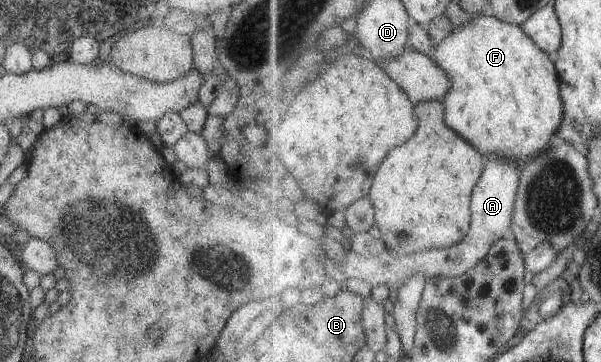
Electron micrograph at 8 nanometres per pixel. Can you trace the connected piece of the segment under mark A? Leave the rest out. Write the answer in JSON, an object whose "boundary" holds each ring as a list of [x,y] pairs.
{"boundary":[[[501,155],[486,157],[487,166],[478,182],[477,188],[471,197],[472,223],[468,237],[450,249],[433,249],[419,254],[396,255],[385,251],[376,257],[364,257],[350,250],[345,254],[343,261],[336,262],[343,273],[350,279],[360,279],[371,287],[385,285],[388,290],[402,289],[413,275],[422,274],[427,281],[437,277],[455,278],[463,276],[467,271],[473,270],[484,258],[491,253],[492,246],[497,241],[511,235],[511,225],[517,195],[519,194],[520,167],[513,159],[506,159]]]}

